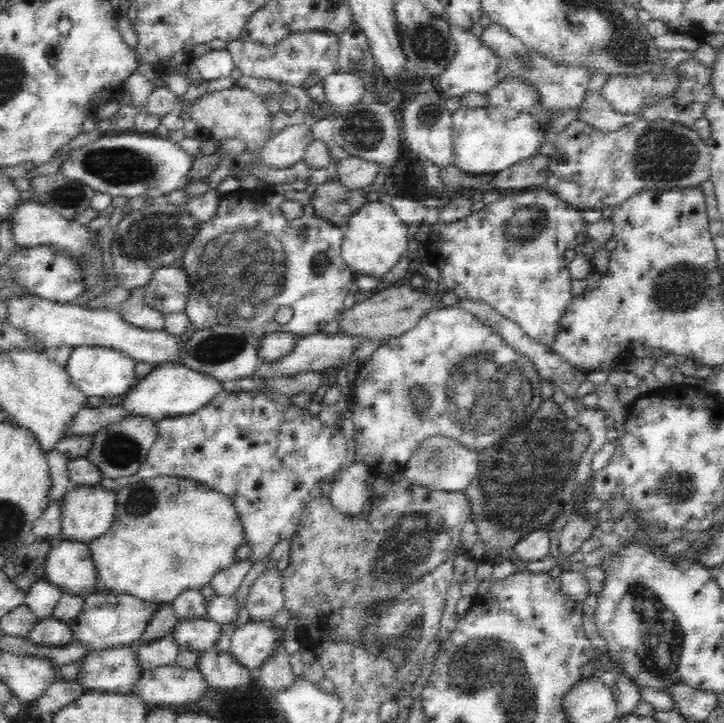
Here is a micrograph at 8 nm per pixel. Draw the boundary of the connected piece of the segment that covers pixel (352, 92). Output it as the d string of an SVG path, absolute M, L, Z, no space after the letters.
M336 70L326 74L320 82L326 102L336 107L358 103L364 93L363 81L355 73Z

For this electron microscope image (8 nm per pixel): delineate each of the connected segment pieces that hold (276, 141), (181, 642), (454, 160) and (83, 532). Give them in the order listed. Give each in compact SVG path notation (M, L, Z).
M310 122L284 126L266 141L259 156L270 165L293 166L305 161L306 150L312 140L314 132Z
M206 615L177 616L169 635L176 649L194 650L217 643L220 636L219 627L219 623Z
M520 83L502 85L501 87L498 85L487 96L490 96L490 105L484 107L483 110L462 109L451 114L451 165L456 166L465 173L490 173L514 165L514 162L519 159L536 152L544 137L550 137L550 135L539 130L539 123L535 122L535 117L531 112L532 108L534 108L532 102L536 100L532 89L528 89L528 87L520 85Z
M99 483L70 484L62 497L56 500L60 515L59 537L66 540L86 543L98 537L110 526L114 514L115 492L102 488Z

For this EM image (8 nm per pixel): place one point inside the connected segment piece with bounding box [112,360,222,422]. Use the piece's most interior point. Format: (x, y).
(167, 390)

